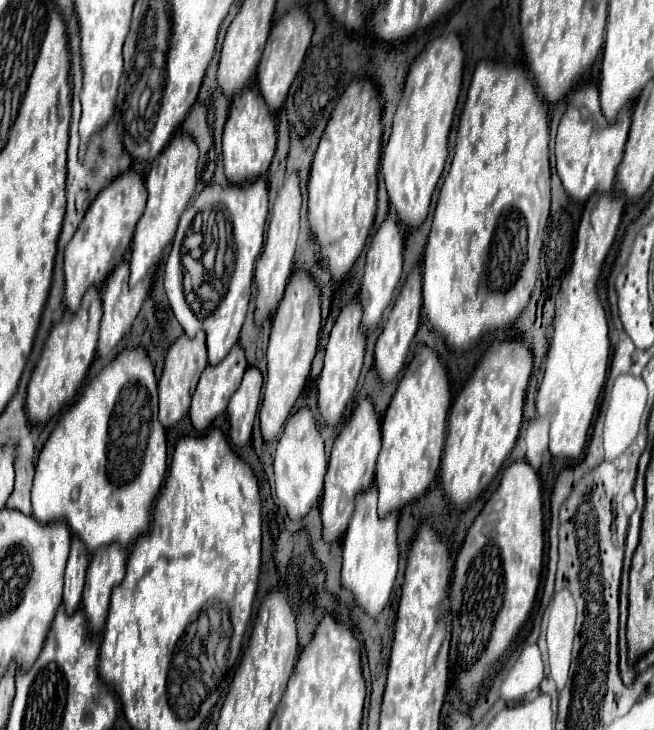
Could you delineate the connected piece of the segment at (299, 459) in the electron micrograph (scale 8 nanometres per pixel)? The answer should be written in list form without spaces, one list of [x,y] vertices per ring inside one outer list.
[[[303,407],[295,415],[289,417],[285,423],[283,435],[277,443],[275,451],[275,483],[277,483],[277,497],[287,509],[287,515],[293,521],[301,521],[315,503],[319,503],[321,493],[323,493],[323,477],[327,473],[327,455],[325,455],[325,445],[323,437],[317,429],[313,413]]]

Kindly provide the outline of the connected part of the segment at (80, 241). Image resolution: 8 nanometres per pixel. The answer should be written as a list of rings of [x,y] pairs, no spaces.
[[[127,171],[107,185],[91,203],[85,219],[81,221],[73,241],[65,249],[65,305],[75,313],[89,287],[99,287],[107,275],[119,265],[121,257],[131,245],[135,225],[145,211],[145,183],[135,171]]]

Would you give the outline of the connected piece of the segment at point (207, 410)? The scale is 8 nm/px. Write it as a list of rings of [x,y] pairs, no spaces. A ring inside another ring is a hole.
[[[235,345],[219,365],[209,365],[205,369],[193,393],[193,403],[189,411],[191,423],[199,433],[207,431],[215,417],[219,417],[227,409],[231,395],[241,385],[245,369],[247,361],[239,345]]]

